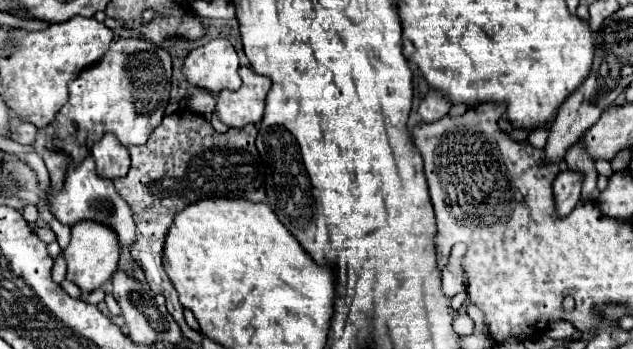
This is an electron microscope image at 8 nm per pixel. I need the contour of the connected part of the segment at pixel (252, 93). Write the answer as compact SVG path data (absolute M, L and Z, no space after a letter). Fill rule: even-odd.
M239 67L243 85L239 91L221 91L217 95L219 119L229 125L243 129L249 123L259 123L265 111L265 95L271 87L269 77L257 75L251 67Z

